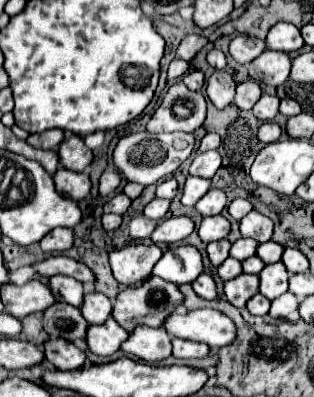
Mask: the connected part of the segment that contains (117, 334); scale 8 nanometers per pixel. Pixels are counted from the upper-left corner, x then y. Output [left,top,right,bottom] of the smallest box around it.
[86,316,130,356]

